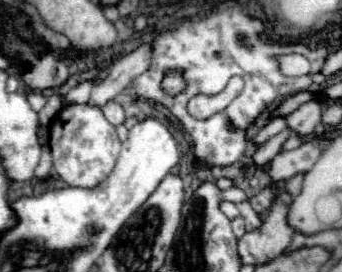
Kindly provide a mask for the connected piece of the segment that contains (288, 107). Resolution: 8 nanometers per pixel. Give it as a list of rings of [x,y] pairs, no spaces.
[[[303,91],[303,93],[291,95],[291,97],[285,99],[283,105],[275,111],[275,115],[283,115],[283,117],[287,117],[287,115],[291,115],[291,113],[301,105],[301,103],[305,103],[305,101],[309,101],[309,99],[315,99],[315,97],[319,97],[319,95],[313,93],[313,91]]]

